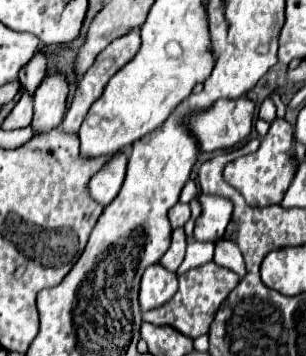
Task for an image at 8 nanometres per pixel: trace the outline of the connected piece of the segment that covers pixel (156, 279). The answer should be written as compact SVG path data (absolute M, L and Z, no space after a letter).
M152 264L146 268L140 282L140 310L142 314L166 304L178 288L176 274L166 270L160 264Z

